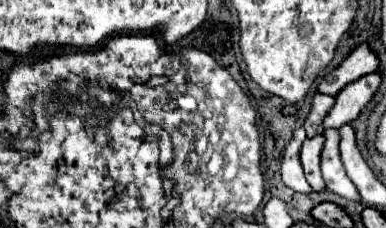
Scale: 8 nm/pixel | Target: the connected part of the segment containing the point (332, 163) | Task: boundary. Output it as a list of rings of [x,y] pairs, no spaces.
[[[326,129],[324,137],[326,137],[326,143],[324,143],[324,151],[322,151],[322,175],[326,181],[326,189],[344,199],[360,201],[360,193],[352,185],[350,177],[346,175],[342,159],[340,159],[340,131]]]

